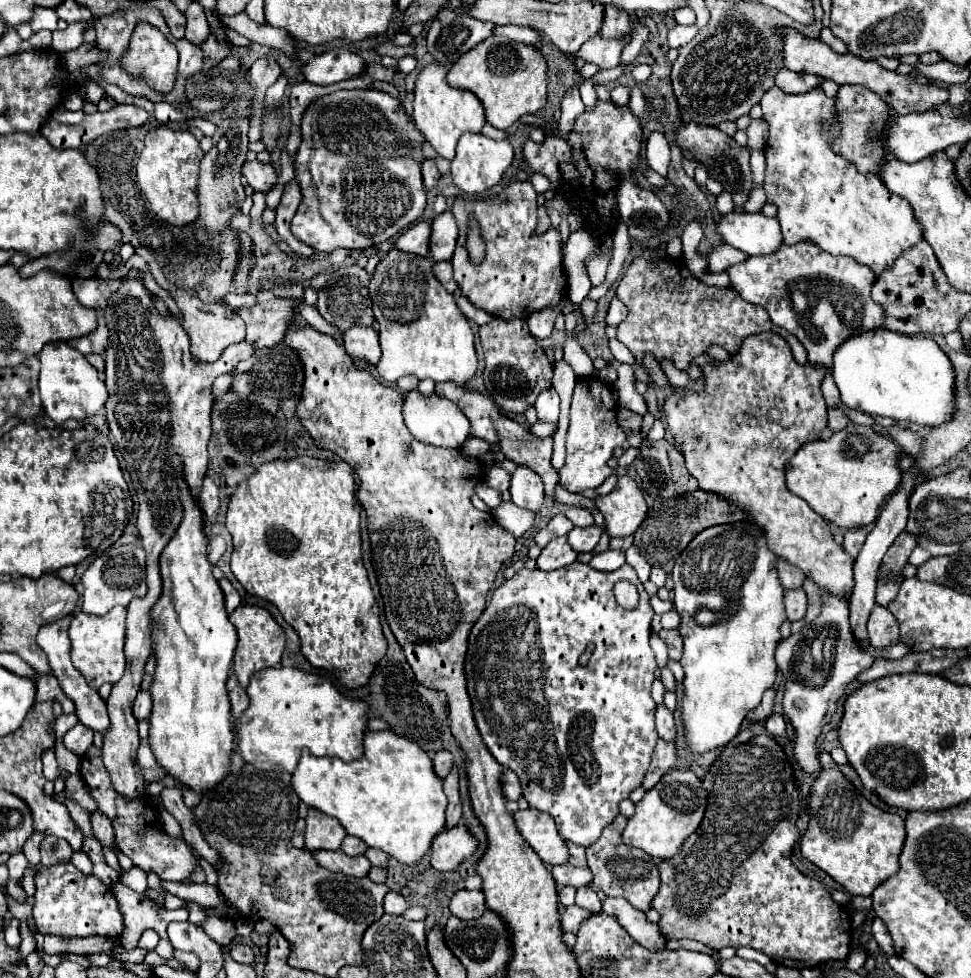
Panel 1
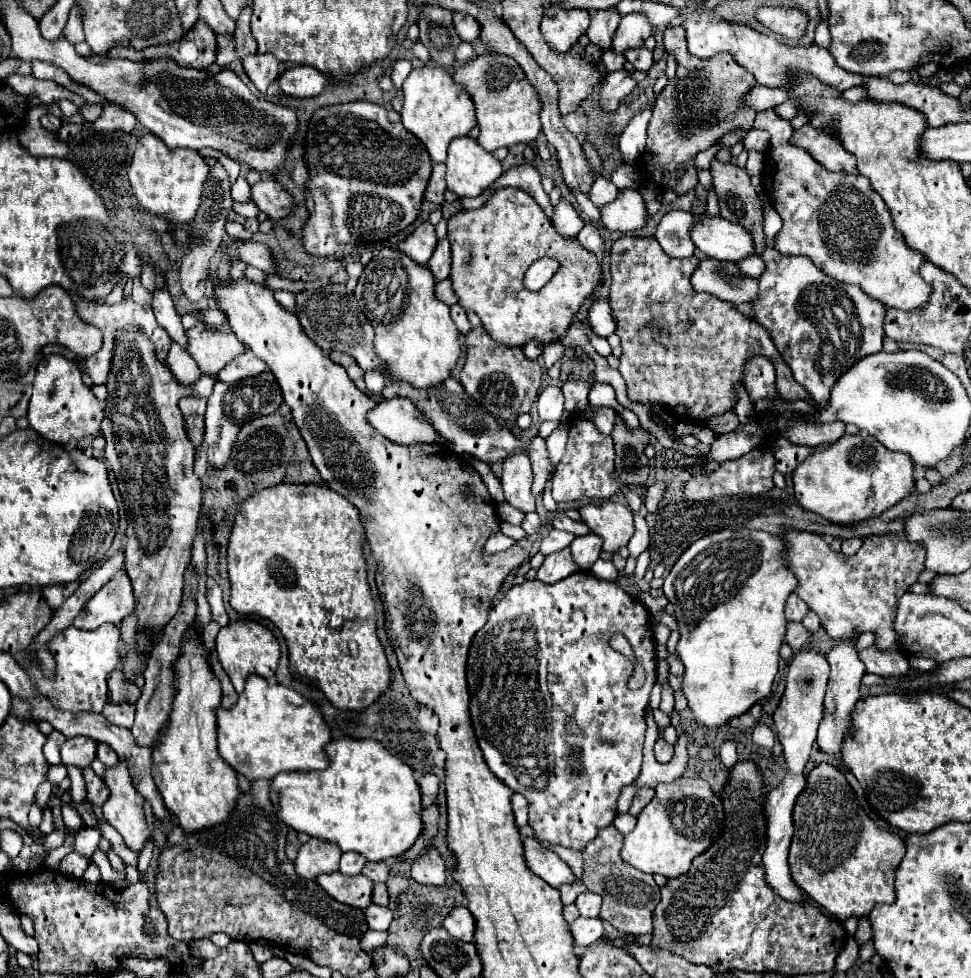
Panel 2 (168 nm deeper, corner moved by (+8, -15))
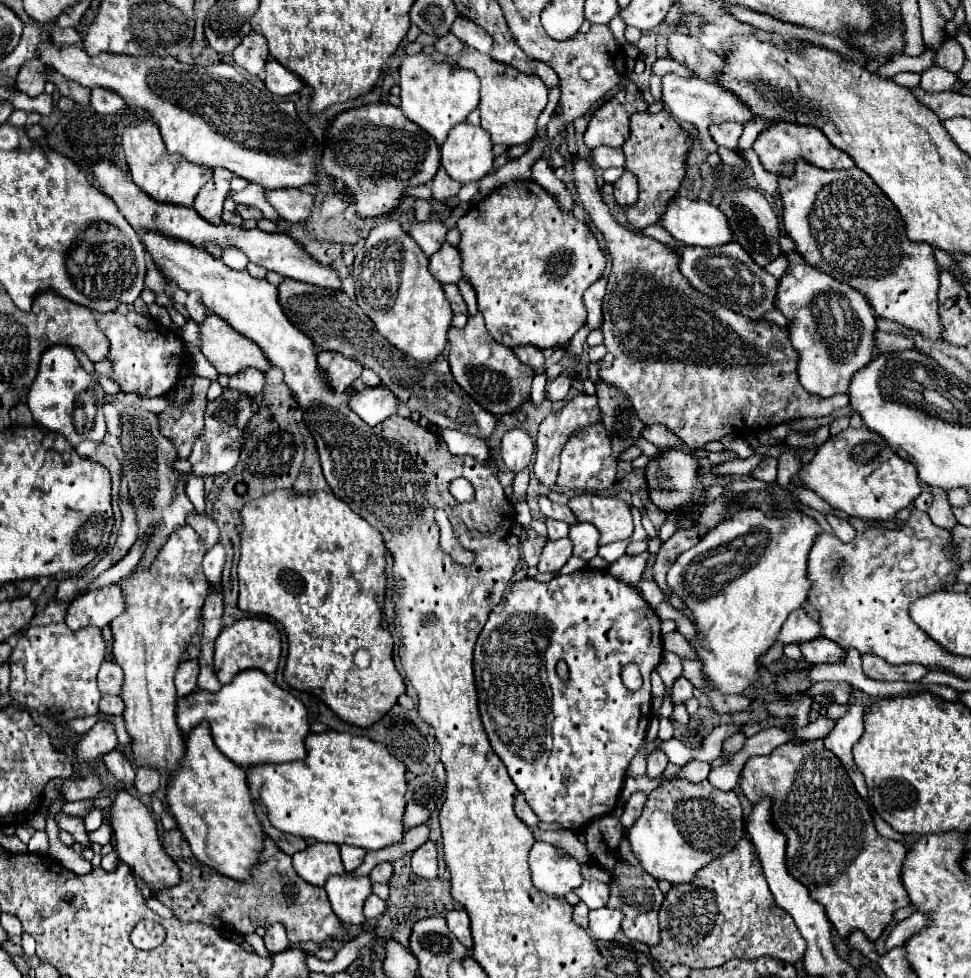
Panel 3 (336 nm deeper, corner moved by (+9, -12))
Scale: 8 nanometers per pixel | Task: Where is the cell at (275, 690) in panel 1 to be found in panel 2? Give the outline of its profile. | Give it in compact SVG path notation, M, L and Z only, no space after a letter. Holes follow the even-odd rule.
M250 676L246 680L246 690L240 694L234 708L224 710L218 708L218 750L220 756L246 780L272 780L280 772L310 772L310 770L324 770L328 766L328 756L324 748L330 744L332 734L330 726L326 724L320 708L298 694L292 688L286 688L282 684L274 684L264 680L262 676Z

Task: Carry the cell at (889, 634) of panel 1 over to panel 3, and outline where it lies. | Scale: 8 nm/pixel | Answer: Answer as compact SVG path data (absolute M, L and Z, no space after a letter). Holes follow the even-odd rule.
M863 655L863 673L877 681L919 681L927 675L927 667L921 665L889 665L873 655Z

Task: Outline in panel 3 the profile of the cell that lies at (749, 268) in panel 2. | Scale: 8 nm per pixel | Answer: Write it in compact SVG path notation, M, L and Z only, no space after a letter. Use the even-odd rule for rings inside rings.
M781 255L777 261L769 263L769 265L765 267L765 271L767 271L767 273L771 273L775 279L781 279L781 277L787 273L787 267L789 267L789 261L787 261L787 257L785 257L785 255Z

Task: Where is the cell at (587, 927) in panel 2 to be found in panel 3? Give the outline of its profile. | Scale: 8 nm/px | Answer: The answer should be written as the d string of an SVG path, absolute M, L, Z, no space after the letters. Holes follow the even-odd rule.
M609 907L593 909L589 913L589 933L591 933L591 937L603 939L603 941L613 941L617 931L621 929L623 917L625 915L619 909L609 909Z

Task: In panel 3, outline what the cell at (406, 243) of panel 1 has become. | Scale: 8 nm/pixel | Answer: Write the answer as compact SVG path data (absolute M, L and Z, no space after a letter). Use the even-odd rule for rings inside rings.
M429 221L429 225L417 225L413 223L409 227L409 235L415 237L417 245L423 249L423 253L427 257L431 257L443 243L445 243L445 235L447 235L447 227L439 221Z

